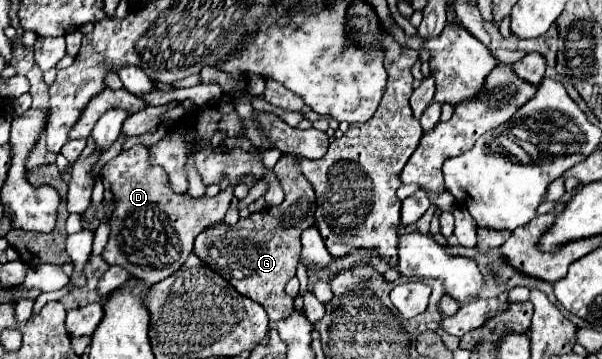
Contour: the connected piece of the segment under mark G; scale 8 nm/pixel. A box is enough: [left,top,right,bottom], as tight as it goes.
[194,154,316,322]

